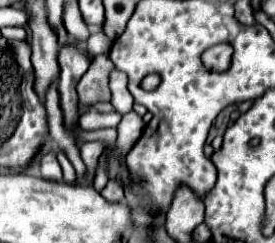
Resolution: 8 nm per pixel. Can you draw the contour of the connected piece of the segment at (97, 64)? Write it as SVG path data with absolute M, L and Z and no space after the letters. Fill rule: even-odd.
M107 54L97 56L97 60L91 60L89 70L83 74L83 78L77 84L79 102L85 106L91 106L99 100L109 100L109 74L113 72L113 62Z

